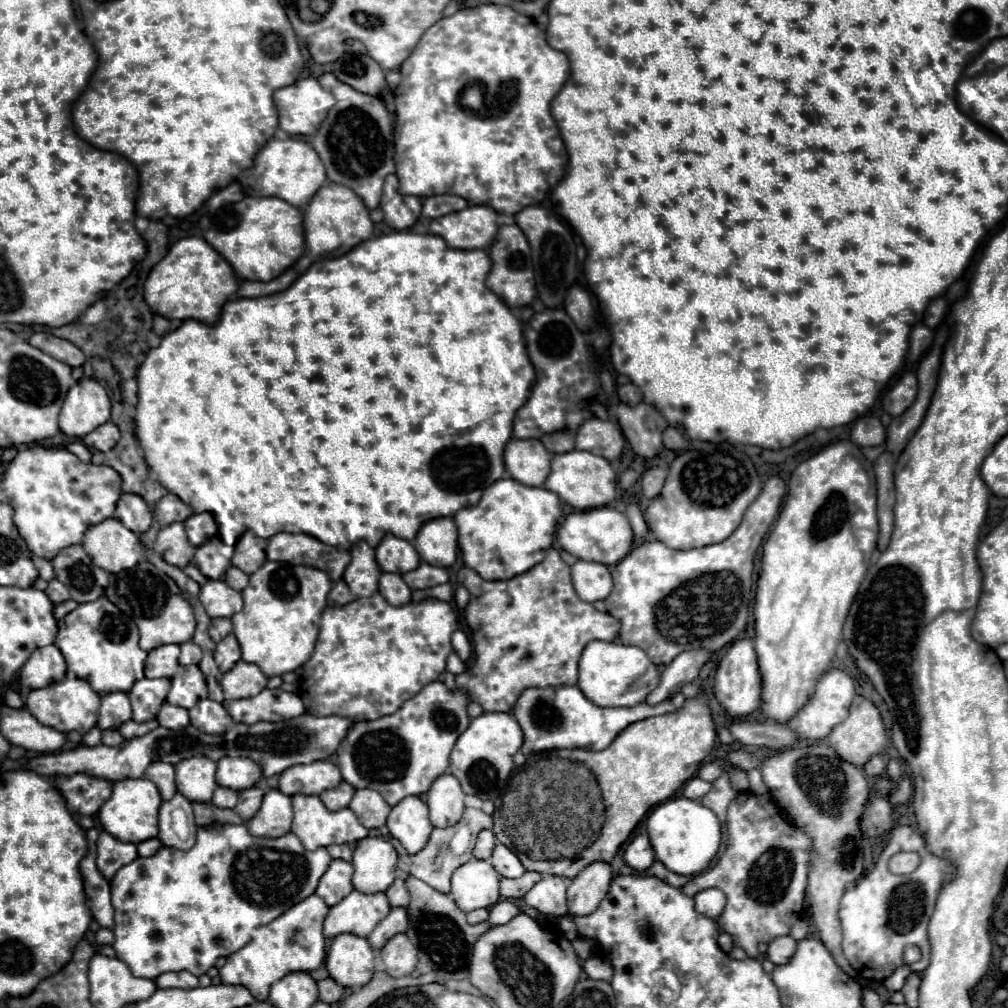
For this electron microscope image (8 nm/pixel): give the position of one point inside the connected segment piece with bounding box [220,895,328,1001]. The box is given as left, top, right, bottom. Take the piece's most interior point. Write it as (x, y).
(293, 942)

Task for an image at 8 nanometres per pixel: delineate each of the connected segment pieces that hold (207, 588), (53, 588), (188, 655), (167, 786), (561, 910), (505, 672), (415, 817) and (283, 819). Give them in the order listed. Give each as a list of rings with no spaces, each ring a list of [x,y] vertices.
[[[208,579],[200,589],[200,603],[210,617],[232,617],[242,609],[242,595],[240,591],[232,589],[222,579],[212,581]]]
[[[52,579],[46,587],[46,595],[52,603],[62,603],[62,601],[68,601],[70,599],[70,593],[68,589],[58,581],[58,579]]]
[[[186,641],[180,645],[182,649],[182,655],[180,655],[180,665],[192,665],[192,663],[200,663],[202,659],[202,651],[196,643],[192,641]]]
[[[154,761],[154,763],[146,769],[144,777],[150,779],[150,781],[158,787],[162,799],[172,799],[172,797],[174,797],[174,793],[176,793],[176,783],[174,783],[174,767],[172,767],[172,765],[168,765],[168,763],[164,763],[164,761]]]
[[[556,875],[544,877],[524,895],[524,903],[526,907],[536,909],[542,915],[564,917],[566,915],[566,887],[568,887],[568,881],[564,877],[556,877]]]
[[[548,549],[544,561],[508,581],[486,581],[474,569],[462,567],[458,573],[458,585],[466,587],[470,593],[466,621],[472,629],[476,665],[458,675],[456,685],[488,713],[510,713],[516,697],[532,685],[576,685],[582,649],[594,639],[614,641],[620,631],[620,623],[610,613],[600,613],[594,605],[580,601],[570,581],[570,567],[560,559],[556,549]]]
[[[406,797],[388,815],[390,835],[396,837],[408,853],[418,853],[428,843],[432,823],[428,819],[428,805],[420,797]]]
[[[270,789],[264,795],[264,803],[256,817],[246,823],[248,831],[256,837],[282,837],[292,825],[292,803],[290,797],[278,789]]]

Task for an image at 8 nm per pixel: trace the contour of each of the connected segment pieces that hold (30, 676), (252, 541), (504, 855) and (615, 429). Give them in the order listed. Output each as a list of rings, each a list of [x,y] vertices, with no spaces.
[[[56,645],[40,647],[20,669],[20,683],[30,689],[40,689],[66,677],[66,661]]]
[[[246,531],[240,537],[240,541],[236,543],[232,565],[238,567],[238,569],[242,569],[246,575],[252,575],[266,561],[264,547],[266,547],[266,541],[264,539],[260,539],[252,531]]]
[[[496,843],[496,847],[494,847],[494,853],[492,853],[492,857],[490,857],[490,863],[496,867],[496,871],[502,875],[502,877],[512,877],[512,879],[516,879],[516,877],[520,877],[526,869],[524,869],[524,865],[520,863],[520,859],[516,857],[516,853],[512,853],[506,845],[502,845],[502,843]]]
[[[592,417],[580,425],[576,433],[576,449],[616,461],[624,449],[624,435],[616,423]]]

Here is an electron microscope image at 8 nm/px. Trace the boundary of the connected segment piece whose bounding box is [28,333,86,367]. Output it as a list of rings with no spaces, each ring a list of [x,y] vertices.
[[[34,333],[34,335],[28,339],[28,343],[30,343],[32,347],[36,347],[36,349],[48,353],[50,357],[54,357],[54,359],[58,359],[58,361],[70,365],[70,367],[80,367],[80,365],[86,361],[84,353],[82,353],[76,345],[72,345],[72,343],[66,341],[66,339],[58,339],[58,337],[54,337],[54,335],[48,335],[48,333]]]

